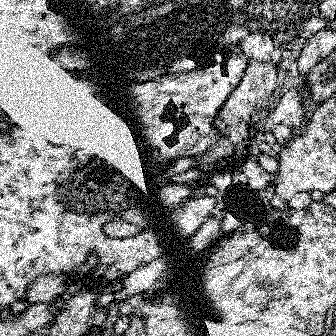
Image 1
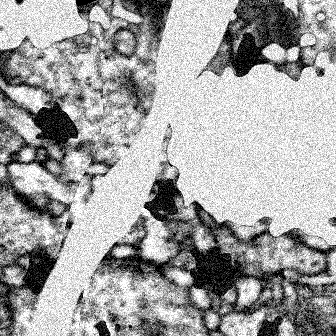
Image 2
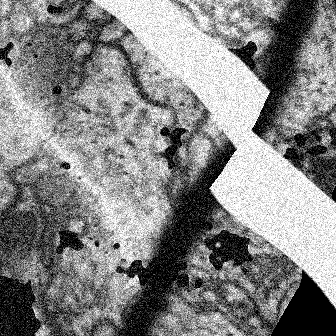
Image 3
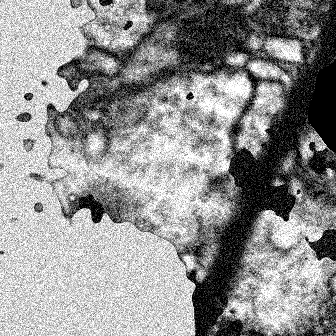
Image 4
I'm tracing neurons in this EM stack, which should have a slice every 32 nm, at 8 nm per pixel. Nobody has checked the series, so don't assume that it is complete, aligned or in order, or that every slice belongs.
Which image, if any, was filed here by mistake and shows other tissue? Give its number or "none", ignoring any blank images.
none

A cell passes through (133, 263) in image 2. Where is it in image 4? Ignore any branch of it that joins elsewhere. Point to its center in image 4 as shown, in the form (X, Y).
(265, 292)

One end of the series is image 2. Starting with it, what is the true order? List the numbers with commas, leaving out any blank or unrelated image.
2, 3, 4, 1

